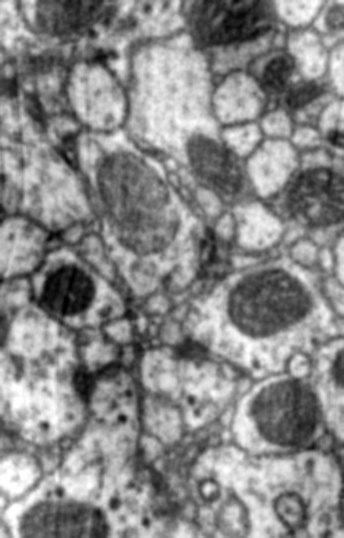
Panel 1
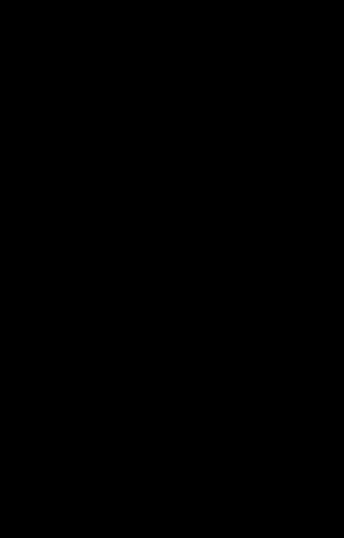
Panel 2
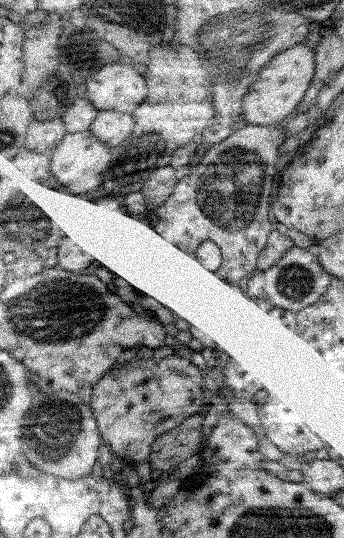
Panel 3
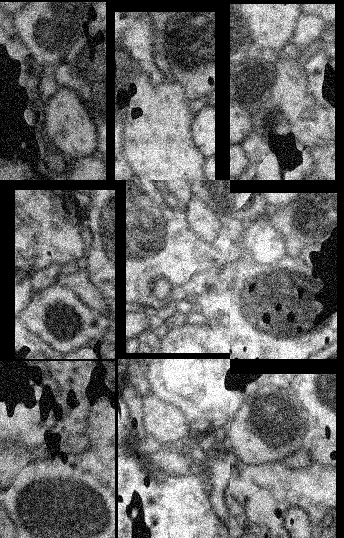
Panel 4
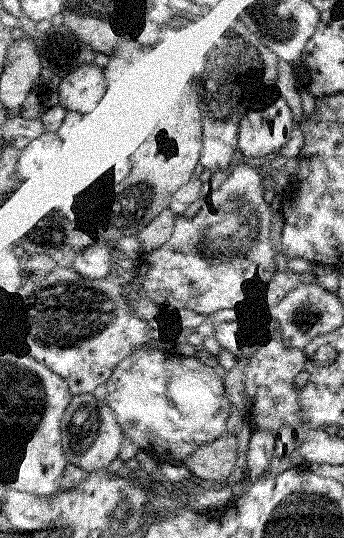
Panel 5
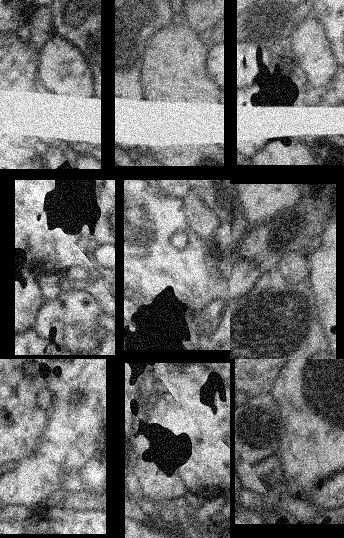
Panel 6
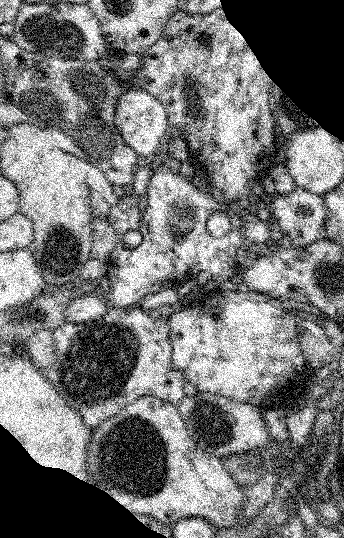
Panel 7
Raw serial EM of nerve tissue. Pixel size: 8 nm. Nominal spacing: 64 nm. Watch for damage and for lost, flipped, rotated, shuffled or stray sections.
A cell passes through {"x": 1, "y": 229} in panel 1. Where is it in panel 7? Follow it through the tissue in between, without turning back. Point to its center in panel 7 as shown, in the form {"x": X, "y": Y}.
{"x": 312, "y": 164}

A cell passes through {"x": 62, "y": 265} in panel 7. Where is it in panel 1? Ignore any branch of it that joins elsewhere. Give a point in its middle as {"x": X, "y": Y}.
{"x": 170, "y": 107}

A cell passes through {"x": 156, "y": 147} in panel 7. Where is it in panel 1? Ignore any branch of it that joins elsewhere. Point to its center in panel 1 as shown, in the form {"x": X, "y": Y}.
{"x": 97, "y": 99}

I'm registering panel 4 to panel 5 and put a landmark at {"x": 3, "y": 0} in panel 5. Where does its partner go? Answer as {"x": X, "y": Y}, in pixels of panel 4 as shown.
{"x": 309, "y": 27}

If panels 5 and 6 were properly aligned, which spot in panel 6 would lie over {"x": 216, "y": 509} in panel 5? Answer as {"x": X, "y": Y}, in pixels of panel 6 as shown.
{"x": 166, "y": 524}

